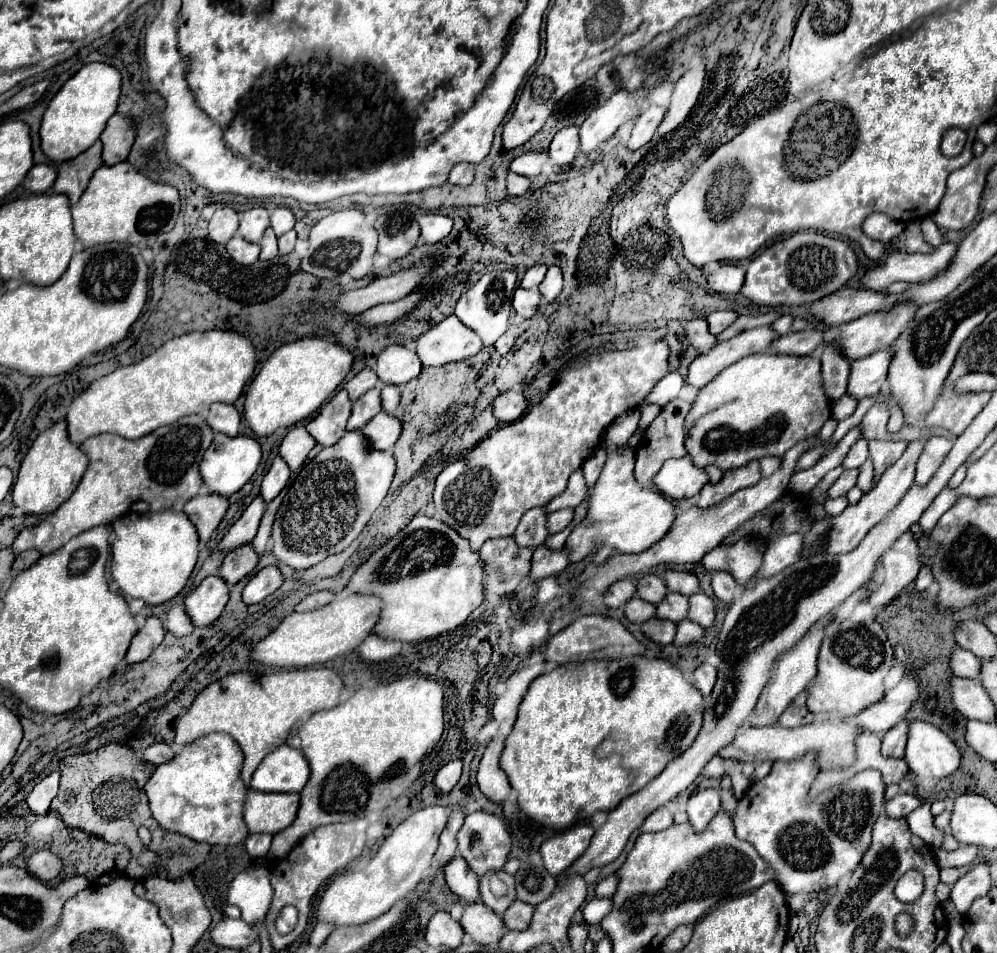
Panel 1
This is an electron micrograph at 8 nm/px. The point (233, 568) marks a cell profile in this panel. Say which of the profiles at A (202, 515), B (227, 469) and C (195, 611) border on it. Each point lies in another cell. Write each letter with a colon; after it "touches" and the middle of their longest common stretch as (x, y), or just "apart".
A: apart
B: apart
C: touches (224, 579)

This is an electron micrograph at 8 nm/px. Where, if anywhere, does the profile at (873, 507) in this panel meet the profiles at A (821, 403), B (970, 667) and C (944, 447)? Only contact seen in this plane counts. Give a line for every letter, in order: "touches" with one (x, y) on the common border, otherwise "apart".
A: apart
B: apart
C: touches (917, 460)

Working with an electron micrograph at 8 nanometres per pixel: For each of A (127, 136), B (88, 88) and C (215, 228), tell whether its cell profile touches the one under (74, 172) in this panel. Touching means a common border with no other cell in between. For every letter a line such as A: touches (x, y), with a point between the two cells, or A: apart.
A: touches (101, 152)
B: touches (77, 155)
C: apart

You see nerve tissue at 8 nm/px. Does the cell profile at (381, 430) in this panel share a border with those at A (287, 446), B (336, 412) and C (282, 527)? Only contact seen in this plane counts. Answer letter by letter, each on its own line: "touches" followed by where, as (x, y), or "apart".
A: apart
B: apart
C: touches (371, 446)

